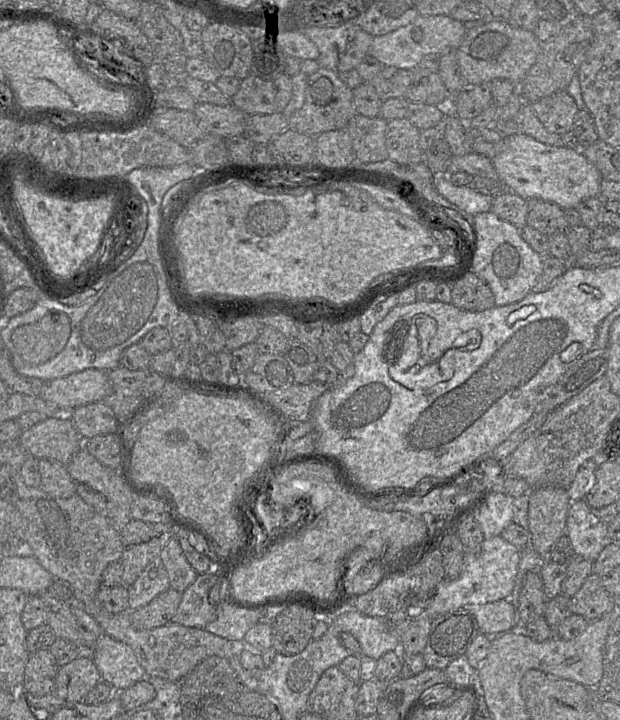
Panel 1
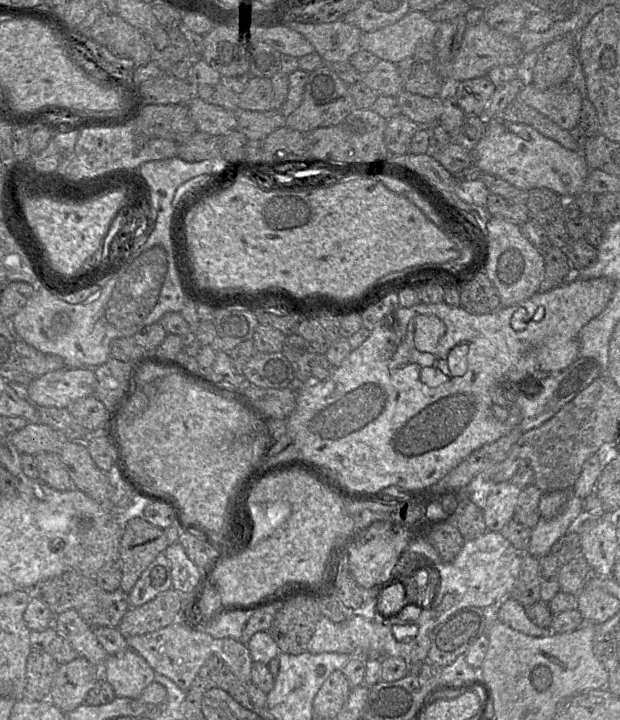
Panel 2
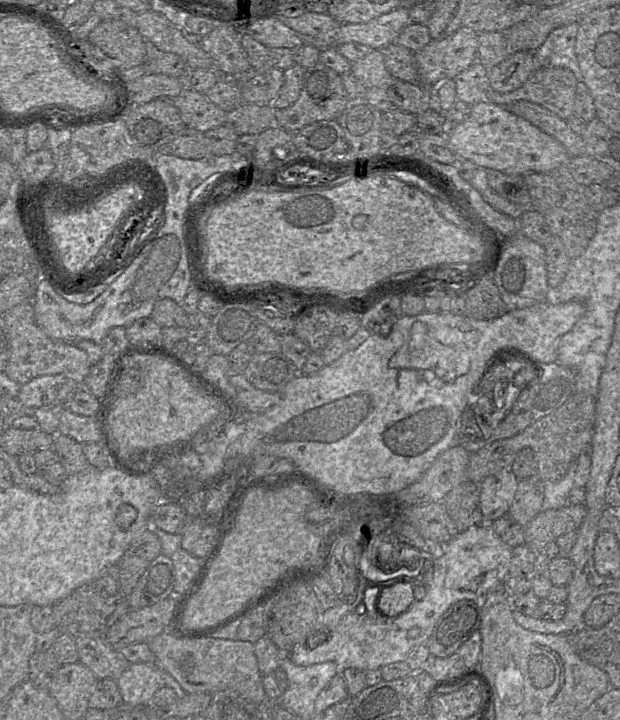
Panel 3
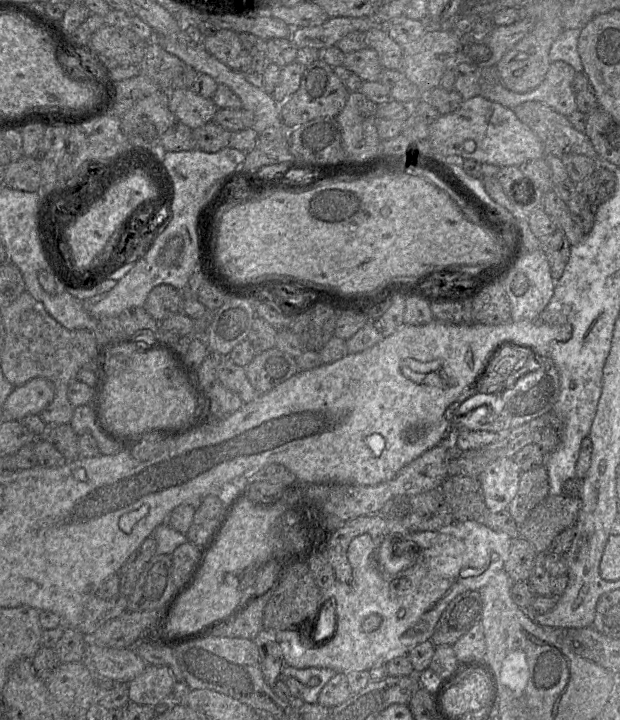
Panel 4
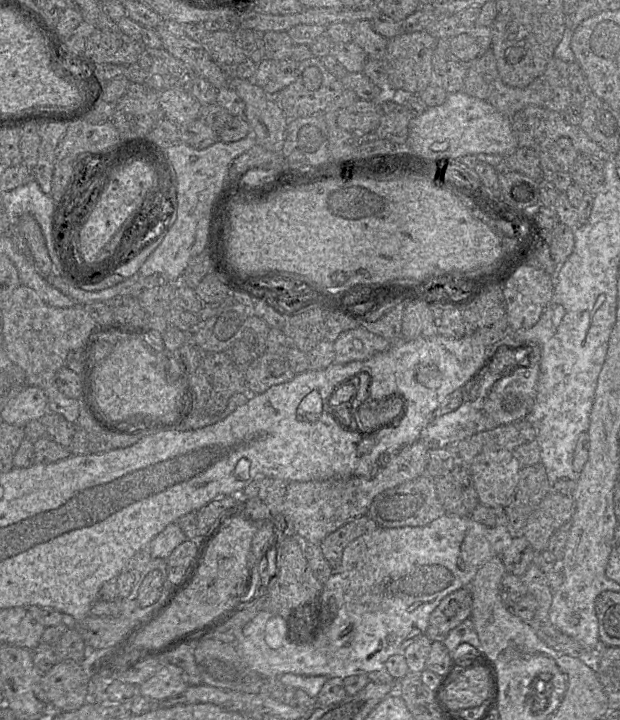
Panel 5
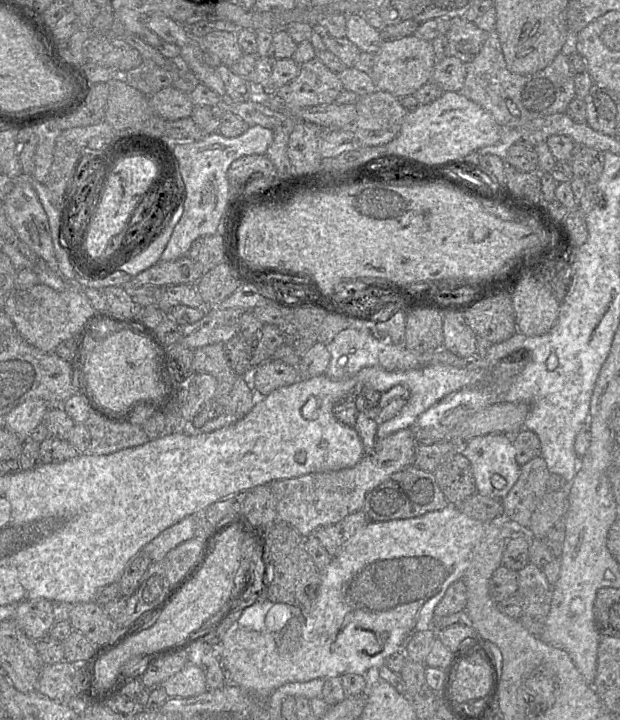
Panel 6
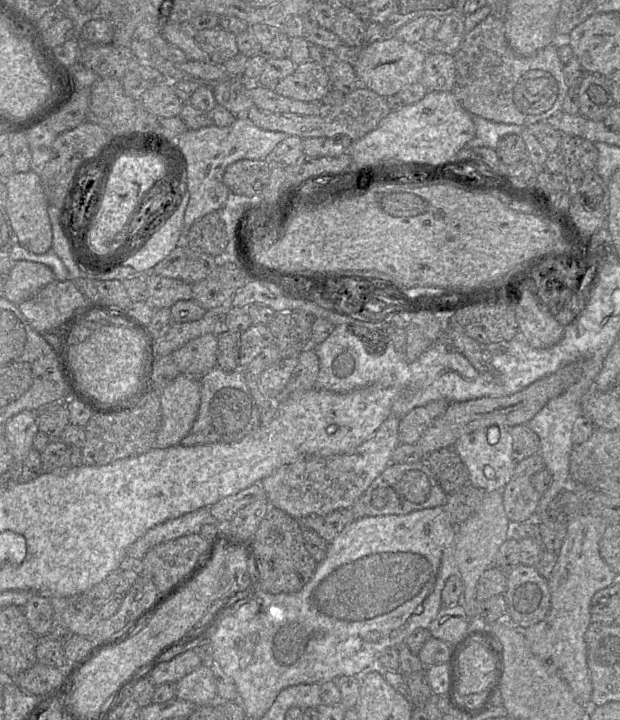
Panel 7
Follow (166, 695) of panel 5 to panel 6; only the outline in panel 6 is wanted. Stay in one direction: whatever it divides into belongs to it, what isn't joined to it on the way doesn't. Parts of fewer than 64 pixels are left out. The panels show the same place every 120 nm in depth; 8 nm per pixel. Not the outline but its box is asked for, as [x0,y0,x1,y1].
[160,663,208,698]

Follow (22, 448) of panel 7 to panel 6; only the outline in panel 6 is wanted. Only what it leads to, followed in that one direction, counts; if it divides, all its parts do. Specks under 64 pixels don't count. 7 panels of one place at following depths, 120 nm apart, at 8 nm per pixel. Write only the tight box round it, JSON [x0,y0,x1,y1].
[5,399,49,439]

